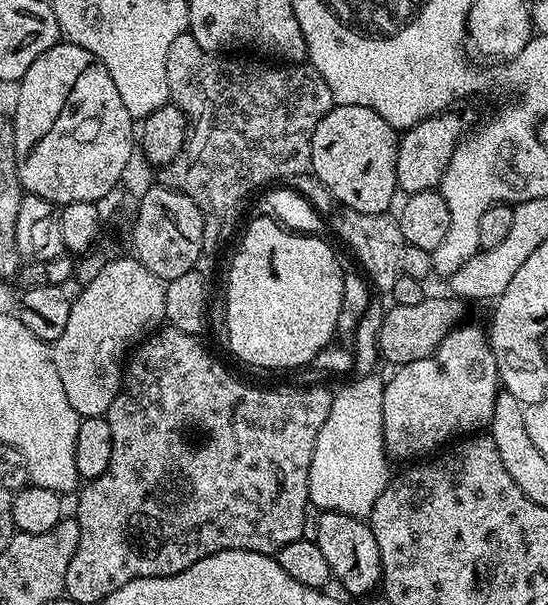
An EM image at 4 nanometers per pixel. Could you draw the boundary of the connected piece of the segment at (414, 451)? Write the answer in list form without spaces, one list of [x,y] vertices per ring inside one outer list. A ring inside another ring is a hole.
[[[467,324],[454,327],[453,331],[447,334],[447,338],[443,338],[443,342],[439,342],[439,346],[427,358],[400,365],[394,371],[397,373],[390,380],[384,381],[383,438],[385,451],[390,457],[398,456],[401,460],[410,459],[409,461],[414,458],[425,458],[436,453],[438,451],[436,448],[440,444],[448,445],[458,438],[480,433],[492,425],[495,398],[499,391],[495,354],[489,348],[486,329]]]

